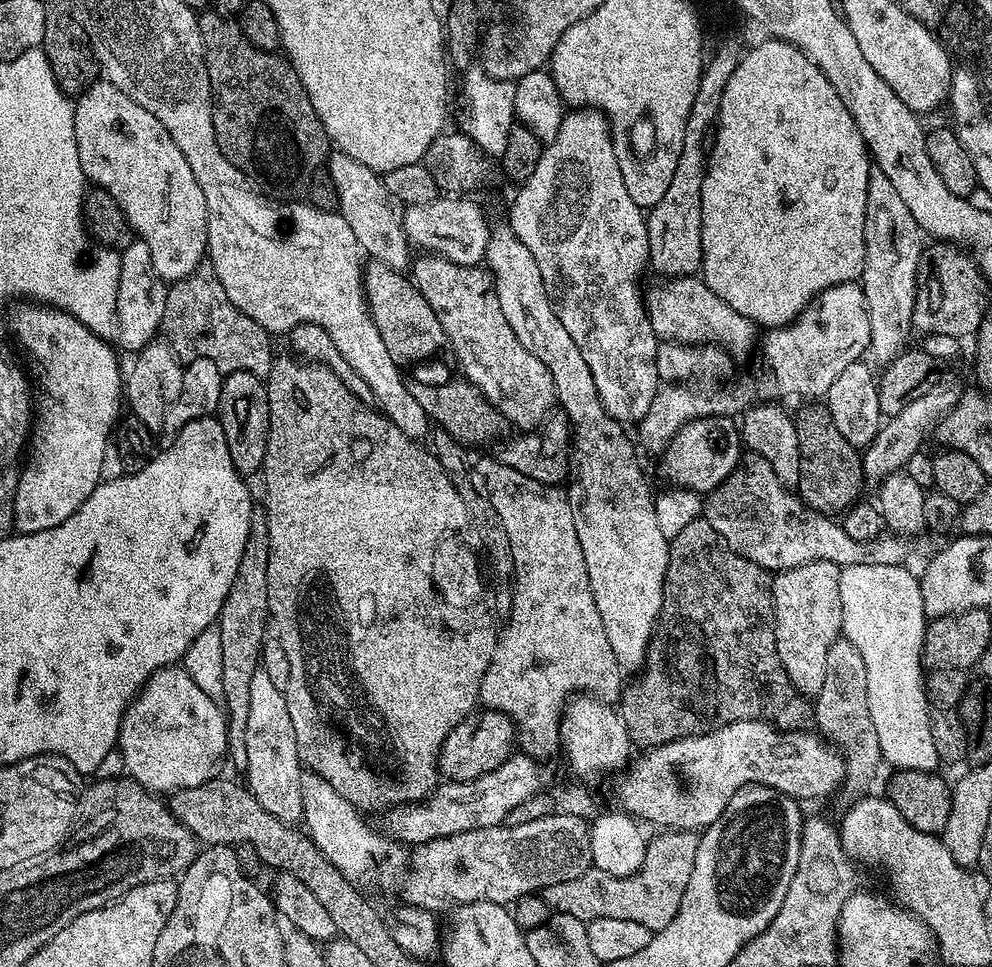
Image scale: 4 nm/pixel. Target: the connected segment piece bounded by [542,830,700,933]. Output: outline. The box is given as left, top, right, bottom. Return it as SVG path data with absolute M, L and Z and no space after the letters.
M664 830L661 836L648 840L646 858L639 872L633 876L611 876L597 868L589 868L582 878L574 882L558 882L558 886L543 889L542 895L553 913L570 914L570 918L582 921L598 918L623 918L626 922L638 922L652 933L666 930L678 906L682 906L682 894L686 894L686 882L694 871L694 854L698 850L699 835L692 830Z

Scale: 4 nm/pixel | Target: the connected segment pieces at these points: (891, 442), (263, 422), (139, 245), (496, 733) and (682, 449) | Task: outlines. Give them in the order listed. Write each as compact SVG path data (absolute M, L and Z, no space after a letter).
M946 384L931 388L930 391L914 398L914 402L910 402L910 406L906 406L898 414L887 417L881 423L878 434L862 452L865 481L881 482L888 475L901 471L904 464L910 462L910 454L919 452L925 447L924 439L933 435L939 421L961 398L960 388L956 389L954 385Z
M229 372L224 377L218 419L230 446L230 462L245 478L259 473L266 458L268 441L268 389L265 381L249 372Z
M139 238L132 239L130 246L120 252L116 330L121 349L124 347L129 354L135 354L157 339L164 322L168 289L169 285L154 270L150 246L146 246L146 242Z
M477 710L458 722L450 734L446 734L446 742L440 747L439 775L445 781L450 781L473 780L482 774L490 774L490 770L498 770L498 766L502 766L502 762L513 755L517 744L516 725L510 717L501 712Z
M709 416L704 417L702 419L698 420L692 420L690 423L688 423L686 426L680 428L678 435L676 435L671 443L668 444L668 447L664 450L663 454L661 455L661 462L660 462L660 472L664 479L668 480L667 483L670 483L671 485L674 485L675 487L682 487L682 488L688 488L692 490L693 492L697 494L707 494L713 491L717 486L721 484L722 481L726 479L726 477L729 476L730 473L733 472L733 470L737 467L737 465L740 463L742 459L742 437L739 432L739 427L737 426L736 422L731 421L731 417L725 417L725 416Z

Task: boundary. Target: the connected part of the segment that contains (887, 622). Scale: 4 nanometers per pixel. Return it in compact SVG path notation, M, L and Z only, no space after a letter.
M902 565L898 566L850 566L841 567L840 581L838 582L838 594L842 594L842 636L856 647L858 654L862 654L862 662L866 662L866 702L870 710L870 722L874 722L874 730L878 733L878 746L880 755L885 761L888 760L896 770L922 770L923 772L936 772L941 767L942 761L938 750L934 750L934 740L930 738L930 705L928 695L924 693L924 681L926 669L922 663L922 649L924 646L924 630L926 617L924 603L920 593L920 581L917 573L906 570Z

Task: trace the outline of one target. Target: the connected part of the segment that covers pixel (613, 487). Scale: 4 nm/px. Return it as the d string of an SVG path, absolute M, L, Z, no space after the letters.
M496 226L492 228L484 258L492 280L496 283L502 314L506 314L506 322L510 322L514 330L514 338L518 338L518 342L522 342L522 346L526 346L526 350L530 350L530 354L534 354L534 358L538 358L538 362L542 362L542 366L550 370L556 391L556 404L570 425L570 460L574 465L574 475L566 491L574 514L574 530L578 530L578 542L582 542L582 558L586 558L586 574L590 574L590 590L594 594L598 614L602 614L602 626L606 626L610 650L614 650L614 658L618 658L621 669L643 669L644 661L648 658L648 643L652 641L652 631L656 629L656 620L660 617L664 601L664 575L668 565L670 538L662 534L662 526L658 526L656 496L644 477L644 468L640 465L639 458L636 457L637 445L628 441L628 436L624 433L625 425L613 418L602 406L594 378L590 374L590 366L586 366L586 358L582 358L578 342L574 342L566 326L562 326L562 318L558 318L554 310L546 282L542 282L542 270L538 270L538 262L534 262L534 254L530 254L530 250L522 246L511 227Z

